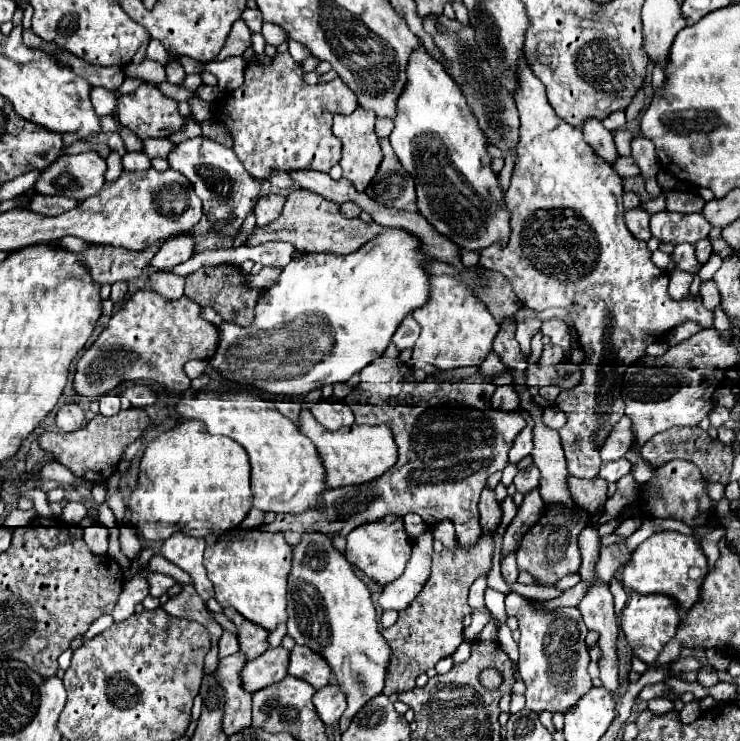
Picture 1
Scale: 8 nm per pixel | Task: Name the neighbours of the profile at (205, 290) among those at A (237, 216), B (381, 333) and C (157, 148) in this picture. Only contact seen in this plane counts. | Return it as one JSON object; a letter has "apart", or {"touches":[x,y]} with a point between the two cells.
{"A":"apart","B":{"touches":[253,315]},"C":"apart"}

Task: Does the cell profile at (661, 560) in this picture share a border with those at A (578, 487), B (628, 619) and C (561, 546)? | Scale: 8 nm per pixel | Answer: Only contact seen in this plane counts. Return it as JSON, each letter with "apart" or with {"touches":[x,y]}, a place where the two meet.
{"A":"apart","B":{"touches":[659,593]},"C":"apart"}

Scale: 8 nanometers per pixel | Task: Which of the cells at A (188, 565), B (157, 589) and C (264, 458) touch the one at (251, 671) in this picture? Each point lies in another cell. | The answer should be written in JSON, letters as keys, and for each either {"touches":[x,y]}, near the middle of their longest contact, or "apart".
{"A":"apart","B":"apart","C":"apart"}

